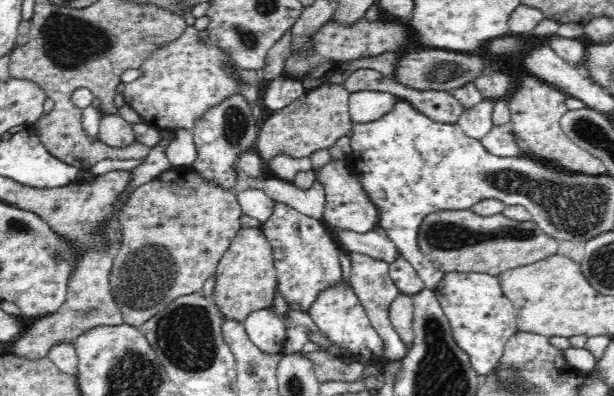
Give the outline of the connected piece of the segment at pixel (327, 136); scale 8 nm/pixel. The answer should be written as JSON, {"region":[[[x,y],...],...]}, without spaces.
{"region":[[[323,82],[315,88],[306,89],[300,98],[289,106],[273,113],[260,124],[255,151],[266,163],[284,155],[292,160],[310,158],[314,152],[329,149],[339,138],[352,130],[349,116],[349,92],[343,84]]]}

